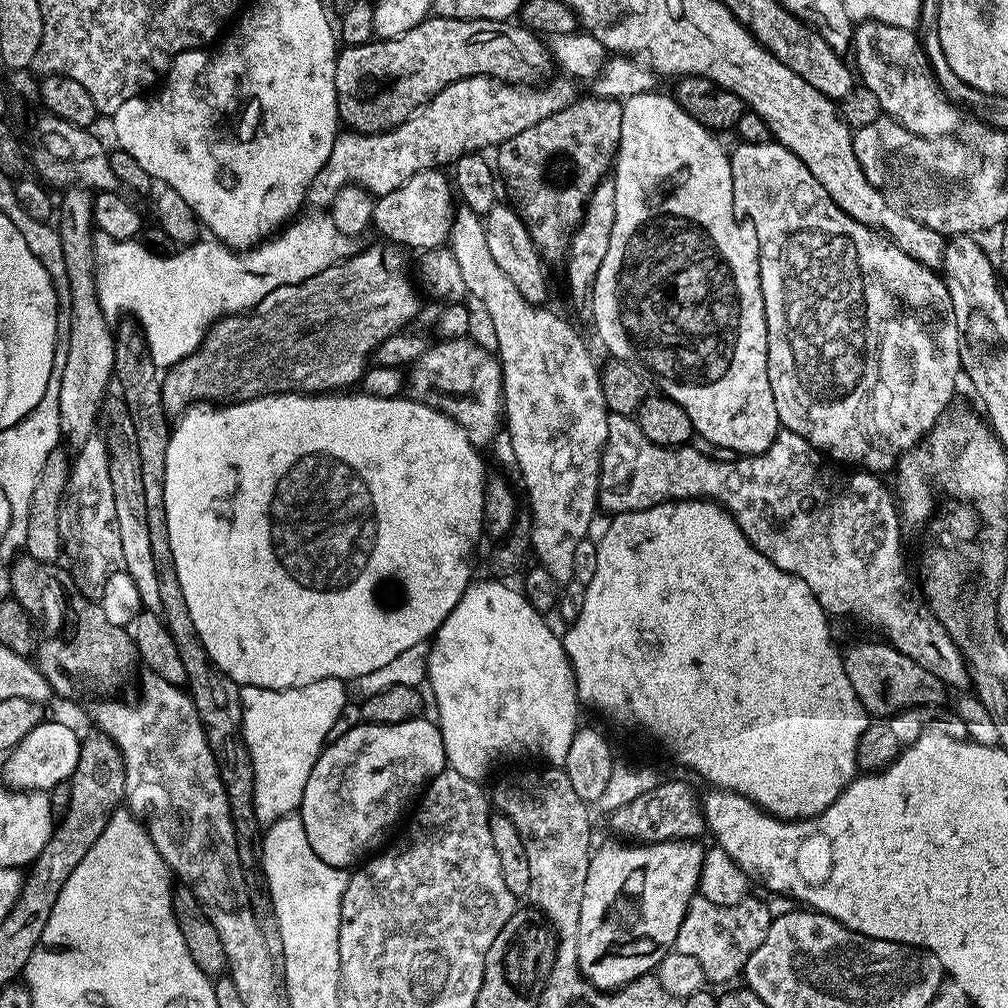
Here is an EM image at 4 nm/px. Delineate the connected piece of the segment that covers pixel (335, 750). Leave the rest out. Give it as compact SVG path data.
M421 718L394 726L360 722L357 723L357 728L342 733L340 737L337 735L320 753L314 770L310 770L310 778L302 794L298 815L305 824L310 846L322 861L345 870L359 865L365 857L375 853L385 843L383 840L388 827L399 822L404 807L417 799L426 782L444 771L446 761L442 734L439 727L429 720Z

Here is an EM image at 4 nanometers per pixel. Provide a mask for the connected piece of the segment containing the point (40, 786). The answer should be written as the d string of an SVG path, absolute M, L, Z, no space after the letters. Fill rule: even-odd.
M45 719L28 734L12 751L7 753L8 761L4 764L5 783L14 790L23 790L29 794L44 794L58 782L71 781L74 770L78 766L78 754L82 740L68 724L60 720Z

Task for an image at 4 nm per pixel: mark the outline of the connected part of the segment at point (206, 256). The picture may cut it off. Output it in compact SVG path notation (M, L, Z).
M312 215L316 216L308 216L305 220L297 219L289 223L279 234L247 250L233 250L215 239L204 238L195 244L181 247L172 256L155 256L136 240L115 240L109 236L97 235L94 251L98 302L105 316L109 318L120 316L123 312L136 316L132 318L144 333L150 358L161 370L173 368L178 362L182 362L182 358L200 349L205 334L217 320L224 316L235 316L255 310L258 302L266 298L266 294L282 286L301 284L306 278L314 278L314 274L322 274L322 270L353 255L353 237L342 235L334 226L331 215Z

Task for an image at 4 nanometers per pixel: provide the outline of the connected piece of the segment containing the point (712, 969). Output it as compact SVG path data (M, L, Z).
M695 895L688 904L686 914L682 918L682 926L678 926L678 938L675 951L690 954L690 958L698 958L705 977L716 984L724 984L741 975L744 964L758 946L766 939L774 919L771 912L760 900L745 898L734 906L718 906L710 902L710 898Z

